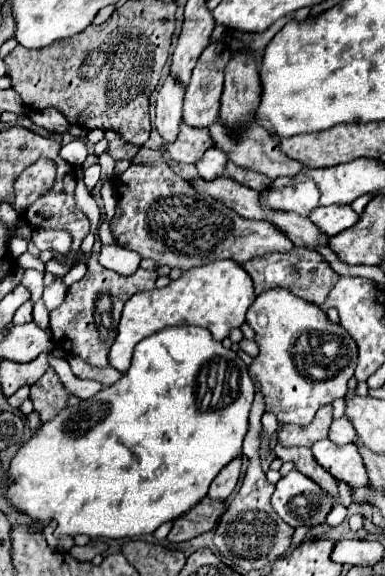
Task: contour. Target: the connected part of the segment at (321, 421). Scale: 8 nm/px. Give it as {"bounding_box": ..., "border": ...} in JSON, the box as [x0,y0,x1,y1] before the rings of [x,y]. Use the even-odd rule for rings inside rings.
{"bounding_box":[277,405,333,447],"border":[[[325,405],[317,411],[313,423],[309,423],[307,427],[283,425],[277,439],[283,447],[313,447],[313,443],[327,437],[331,421],[333,421],[333,407]]]}

